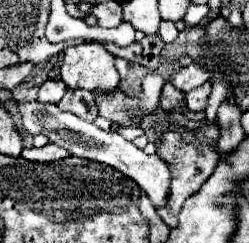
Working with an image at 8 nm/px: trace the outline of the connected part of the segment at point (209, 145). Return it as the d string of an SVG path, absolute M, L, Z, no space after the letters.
M205 122L203 124L203 130L195 132L199 136L199 140L203 142L201 150L197 150L195 146L189 146L185 142L181 142L181 134L173 134L173 132L167 132L163 136L163 144L159 144L157 148L157 154L169 162L171 170L173 170L173 182L171 182L171 196L169 196L169 202L165 204L165 208L159 212L159 216L163 218L163 222L167 226L177 226L177 216L179 216L179 210L183 206L183 202L193 196L201 186L203 182L213 174L213 170L209 170L209 162L219 162L219 154L215 150L215 142L219 138L219 130L217 130L217 124L211 124L211 122Z

